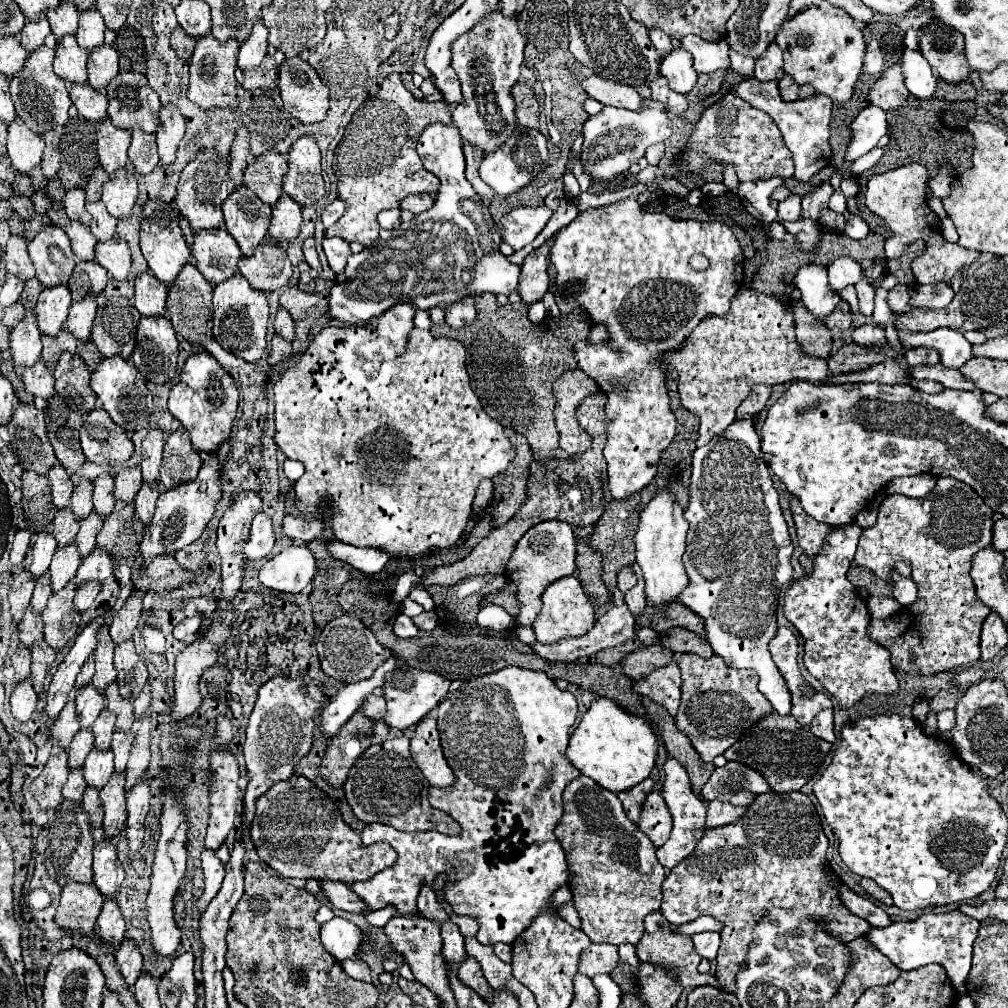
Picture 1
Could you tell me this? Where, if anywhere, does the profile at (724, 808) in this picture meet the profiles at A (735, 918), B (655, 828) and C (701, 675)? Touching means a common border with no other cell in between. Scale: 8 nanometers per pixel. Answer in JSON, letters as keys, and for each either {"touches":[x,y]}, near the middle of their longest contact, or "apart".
{"A":{"touches":[727,823]},"B":"apart","C":"apart"}

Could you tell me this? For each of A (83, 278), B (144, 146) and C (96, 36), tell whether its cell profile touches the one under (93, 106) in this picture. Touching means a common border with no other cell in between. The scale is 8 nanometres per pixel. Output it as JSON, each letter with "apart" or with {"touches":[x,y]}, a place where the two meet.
{"A":"apart","B":"apart","C":"apart"}

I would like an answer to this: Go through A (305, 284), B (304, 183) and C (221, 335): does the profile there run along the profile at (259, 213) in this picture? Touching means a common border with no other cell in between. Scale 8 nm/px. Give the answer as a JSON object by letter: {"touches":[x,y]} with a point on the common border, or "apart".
{"A":"apart","B":"apart","C":"apart"}

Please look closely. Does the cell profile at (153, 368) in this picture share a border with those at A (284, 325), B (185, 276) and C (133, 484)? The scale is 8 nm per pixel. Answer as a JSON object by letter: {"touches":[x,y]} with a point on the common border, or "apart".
{"A":"apart","B":{"touches":[171,324]},"C":"apart"}

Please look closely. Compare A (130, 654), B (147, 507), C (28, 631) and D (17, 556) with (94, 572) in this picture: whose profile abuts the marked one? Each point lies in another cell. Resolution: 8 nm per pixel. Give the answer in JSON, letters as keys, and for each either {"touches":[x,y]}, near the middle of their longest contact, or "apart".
{"A":"apart","B":"apart","C":"apart","D":"apart"}

